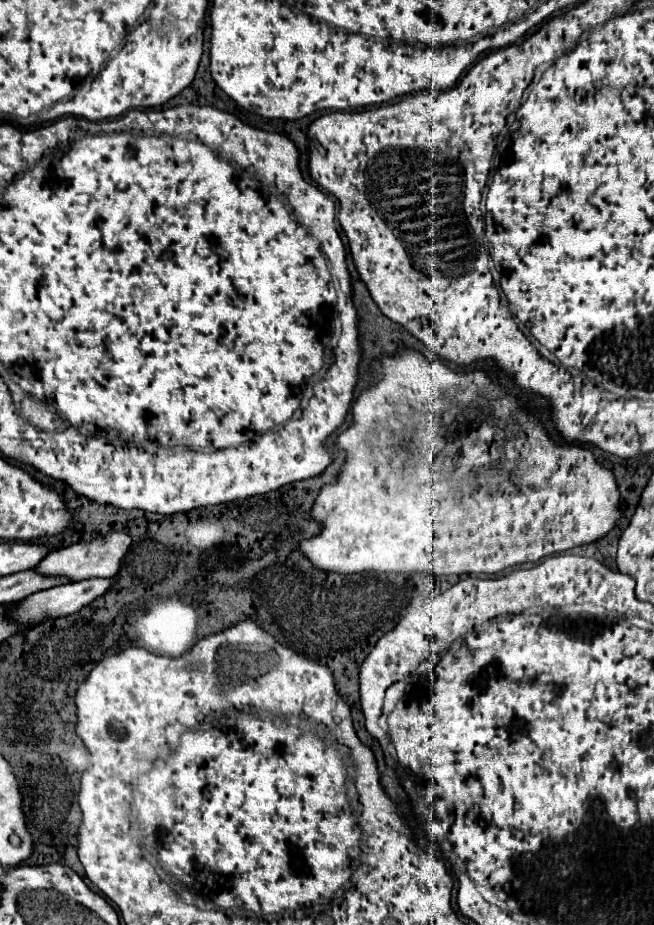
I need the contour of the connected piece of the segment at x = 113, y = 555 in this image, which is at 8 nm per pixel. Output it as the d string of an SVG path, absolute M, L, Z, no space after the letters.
M110 532L106 536L98 536L98 538L88 540L88 542L78 542L78 544L72 544L68 548L60 548L60 550L50 552L36 566L36 570L44 572L46 576L58 576L58 574L68 576L72 582L80 582L80 580L86 580L86 578L112 578L120 572L122 558L126 556L130 544L132 544L130 534Z

